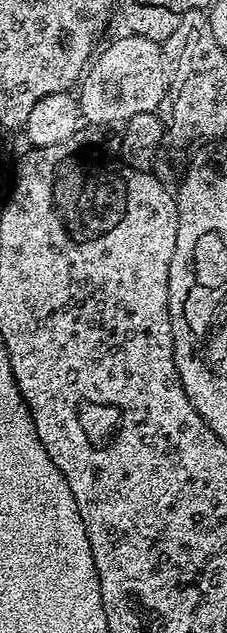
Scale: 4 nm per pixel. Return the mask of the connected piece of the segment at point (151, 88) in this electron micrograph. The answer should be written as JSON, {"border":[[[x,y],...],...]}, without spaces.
{"border":[[[134,34],[122,35],[90,63],[77,98],[83,120],[94,125],[122,125],[134,115],[157,112],[165,102],[168,74],[161,44]]]}

